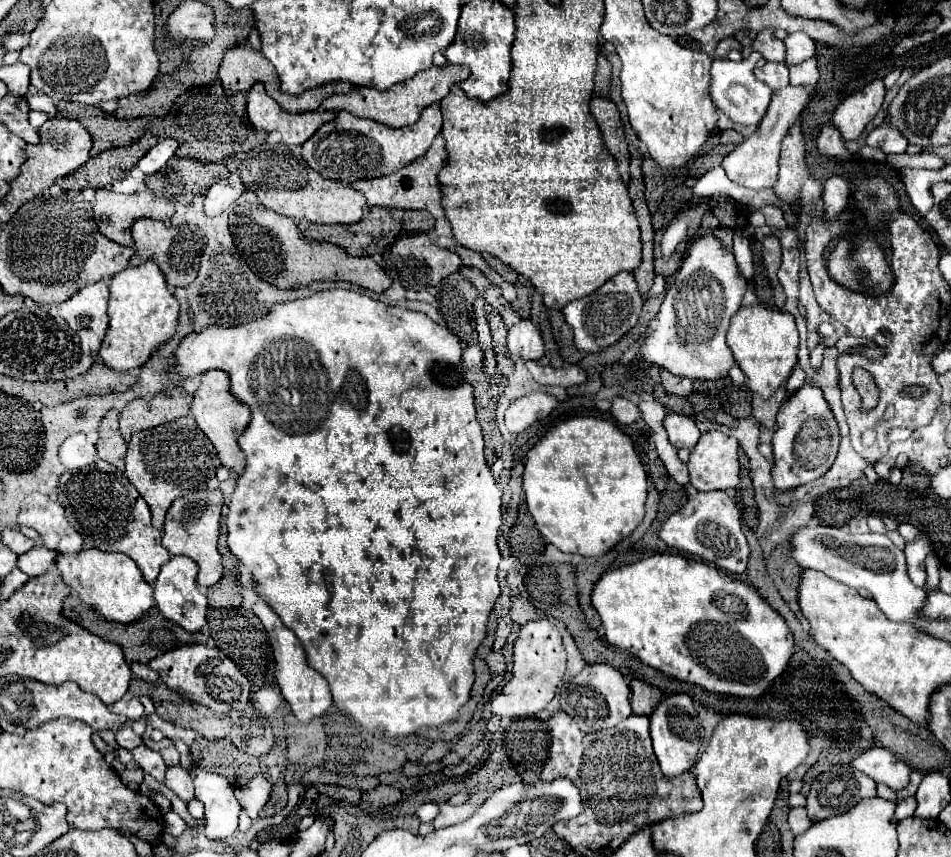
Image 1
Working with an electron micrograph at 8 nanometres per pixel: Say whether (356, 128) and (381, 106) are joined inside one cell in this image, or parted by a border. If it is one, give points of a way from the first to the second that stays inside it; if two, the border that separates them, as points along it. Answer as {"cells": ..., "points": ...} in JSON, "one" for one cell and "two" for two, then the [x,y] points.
{"cells":"two","points":[[337,112],[339,110],[346,110],[355,116],[373,119],[388,127],[398,128],[413,125],[418,121],[426,107],[438,103]]}

